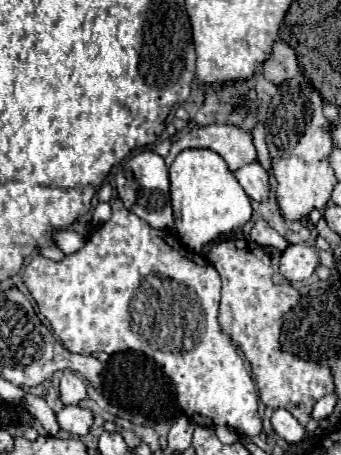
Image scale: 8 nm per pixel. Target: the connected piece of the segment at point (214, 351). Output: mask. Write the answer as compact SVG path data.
M112 198L110 206L112 218L104 222L78 252L64 256L60 262L32 254L22 280L36 300L40 316L50 324L68 352L88 356L92 352L114 354L134 350L146 354L174 382L178 404L192 422L200 426L230 426L248 438L258 436L262 420L258 416L256 384L244 366L238 346L218 324L218 272L204 258L188 252L176 236L166 230L156 230L128 212L120 198Z

